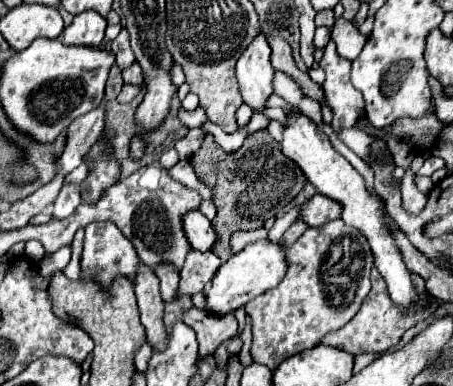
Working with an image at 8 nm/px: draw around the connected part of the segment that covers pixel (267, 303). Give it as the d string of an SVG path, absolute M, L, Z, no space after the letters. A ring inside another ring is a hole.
M341 218L327 222L325 226L319 228L307 228L307 232L303 232L303 236L299 236L289 246L287 260L289 260L289 270L281 280L281 284L275 290L267 290L265 294L261 294L261 298L255 298L253 302L249 302L249 306L245 306L247 314L253 320L251 356L255 362L265 364L269 370L273 370L281 360L317 346L327 332L347 324L371 290L369 270L373 266L373 252L369 250L369 242L359 230L355 228L349 230L345 222L341 222ZM345 236L349 236L351 242L359 242L359 258L363 258L363 276L359 278L359 288L355 292L353 302L347 306L333 306L325 292L325 284L321 280L321 264L325 262L331 244Z

